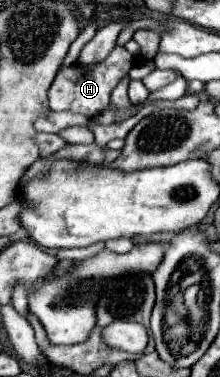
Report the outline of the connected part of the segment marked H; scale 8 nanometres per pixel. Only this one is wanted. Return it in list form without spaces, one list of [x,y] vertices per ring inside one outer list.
[[[116,46],[106,56],[106,60],[102,60],[98,64],[92,64],[92,66],[82,66],[82,64],[62,66],[60,72],[56,74],[50,90],[48,90],[50,108],[52,110],[72,110],[72,112],[80,112],[80,114],[92,118],[94,114],[102,112],[110,104],[110,92],[116,88],[116,84],[122,80],[122,76],[128,74],[132,64],[134,64],[132,54],[126,52],[122,46]]]

